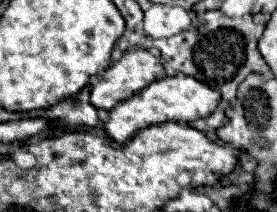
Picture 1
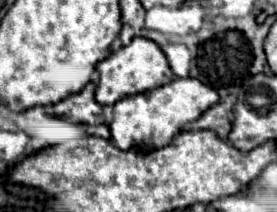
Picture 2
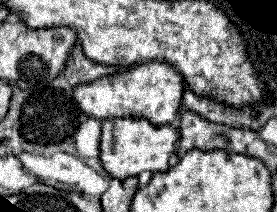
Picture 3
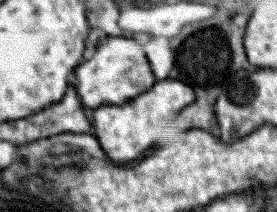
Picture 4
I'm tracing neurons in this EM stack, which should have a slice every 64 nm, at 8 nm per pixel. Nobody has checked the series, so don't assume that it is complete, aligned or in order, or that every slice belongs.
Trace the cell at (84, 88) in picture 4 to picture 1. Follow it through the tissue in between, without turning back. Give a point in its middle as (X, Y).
(139, 68)

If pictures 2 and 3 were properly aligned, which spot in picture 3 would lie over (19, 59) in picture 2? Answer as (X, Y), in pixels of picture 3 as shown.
(235, 204)

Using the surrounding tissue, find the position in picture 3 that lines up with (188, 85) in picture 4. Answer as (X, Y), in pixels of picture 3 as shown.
(75, 101)

